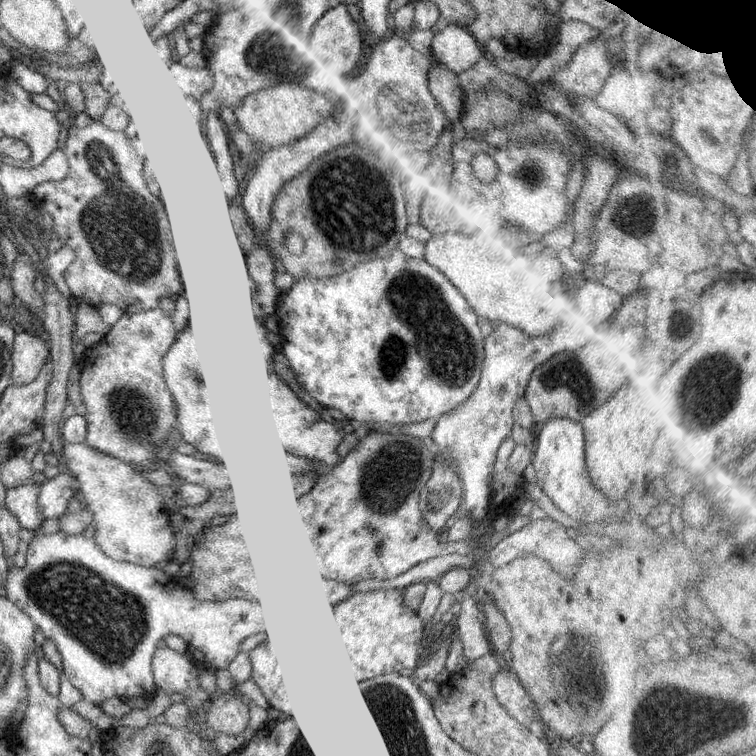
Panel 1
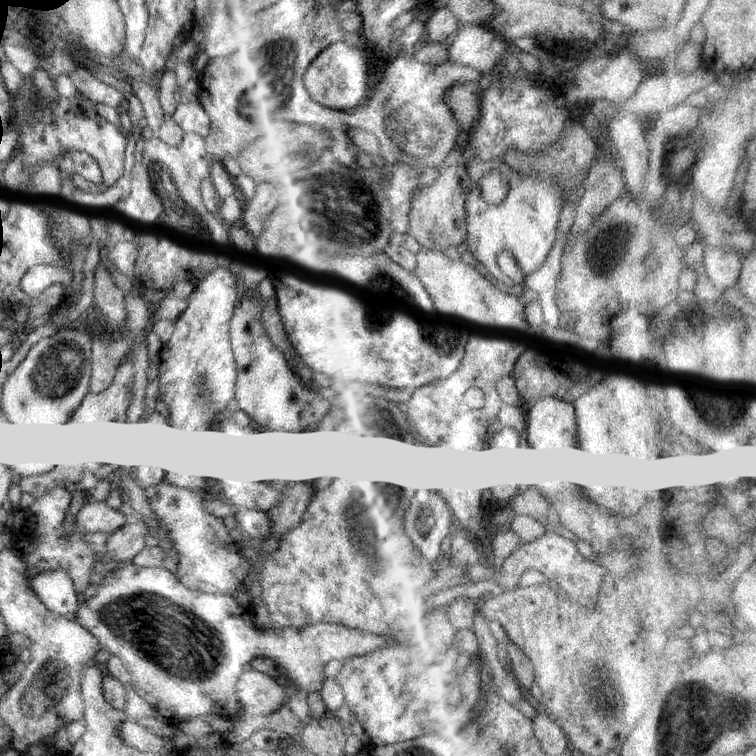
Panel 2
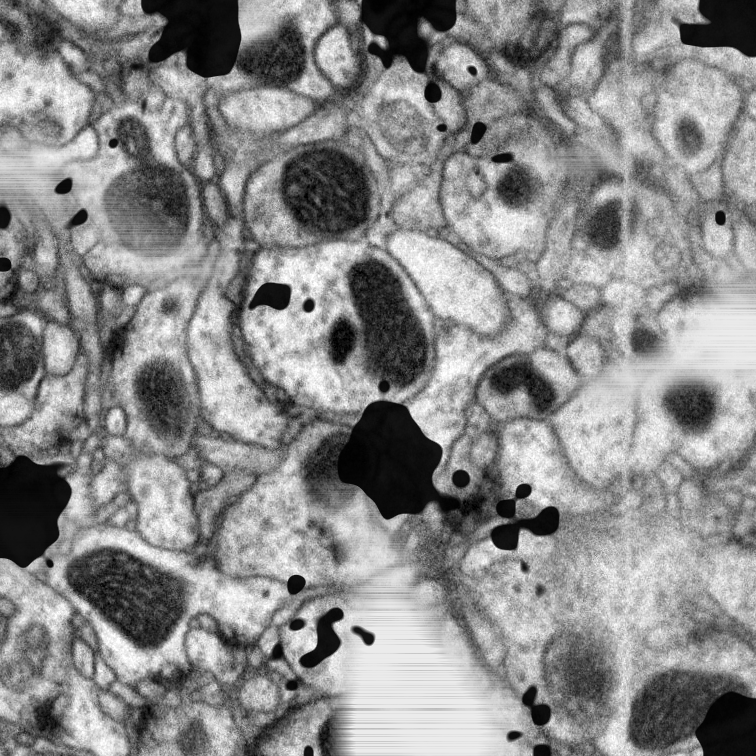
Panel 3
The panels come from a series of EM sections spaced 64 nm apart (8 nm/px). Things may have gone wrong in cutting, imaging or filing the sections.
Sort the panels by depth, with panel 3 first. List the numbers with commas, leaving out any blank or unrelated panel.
3, 1, 2

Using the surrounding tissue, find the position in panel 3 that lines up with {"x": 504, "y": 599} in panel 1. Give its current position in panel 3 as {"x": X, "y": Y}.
{"x": 487, "y": 610}

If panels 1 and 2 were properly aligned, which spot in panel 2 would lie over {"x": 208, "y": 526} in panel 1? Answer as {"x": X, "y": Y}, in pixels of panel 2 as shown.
{"x": 272, "y": 552}

